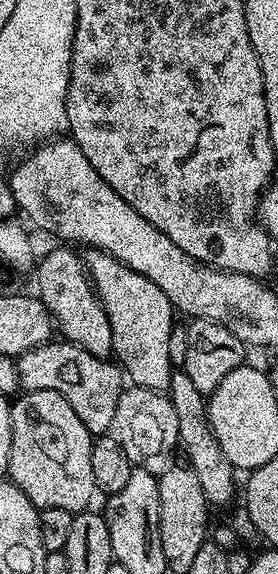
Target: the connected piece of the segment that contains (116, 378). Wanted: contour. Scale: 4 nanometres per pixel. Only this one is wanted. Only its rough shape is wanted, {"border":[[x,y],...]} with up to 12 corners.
{"border":[[65,339],[19,353],[23,390],[56,391],[90,434],[115,424],[124,373]]}

